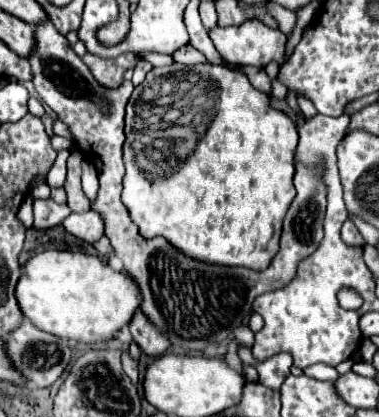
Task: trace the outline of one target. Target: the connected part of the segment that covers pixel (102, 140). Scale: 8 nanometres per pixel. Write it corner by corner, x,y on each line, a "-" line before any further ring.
49,21
43,25
35,25
35,37
39,41
39,53
31,57
35,91
39,93
41,101
55,111
57,119
69,127
77,149
97,169
99,191
95,201
91,203
91,209
101,213
105,221
105,235
109,237
115,255
123,261
123,271
135,277
135,283
139,285
143,297
141,311
161,333
167,335
167,339
175,347
193,353
203,353
205,347
221,343
231,335
233,327
249,315
253,299
261,293
275,291
287,281
291,281
291,277
295,277
297,263
309,253
313,253
319,241
323,239
325,189
319,181
317,171
297,165
297,197
293,199
285,215
279,251
271,259
269,267
263,271
205,263
181,253
165,237
145,239
141,237
127,207
121,201
121,181
125,173
123,119
127,99
133,93
133,83
123,81
115,89
107,89
105,85
97,83
89,67
81,61
81,57
77,57
77,53
69,45
67,37
61,35

